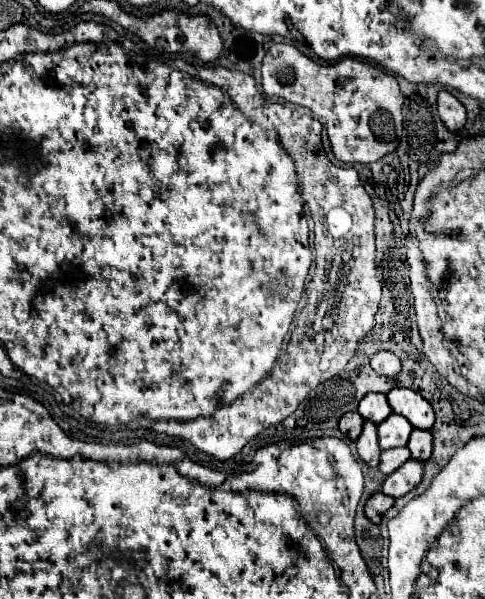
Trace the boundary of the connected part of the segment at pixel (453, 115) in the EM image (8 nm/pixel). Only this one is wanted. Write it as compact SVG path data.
M442 91L438 95L438 115L440 115L442 123L446 125L446 129L452 133L458 133L466 123L464 105L454 95L450 95L448 91Z

